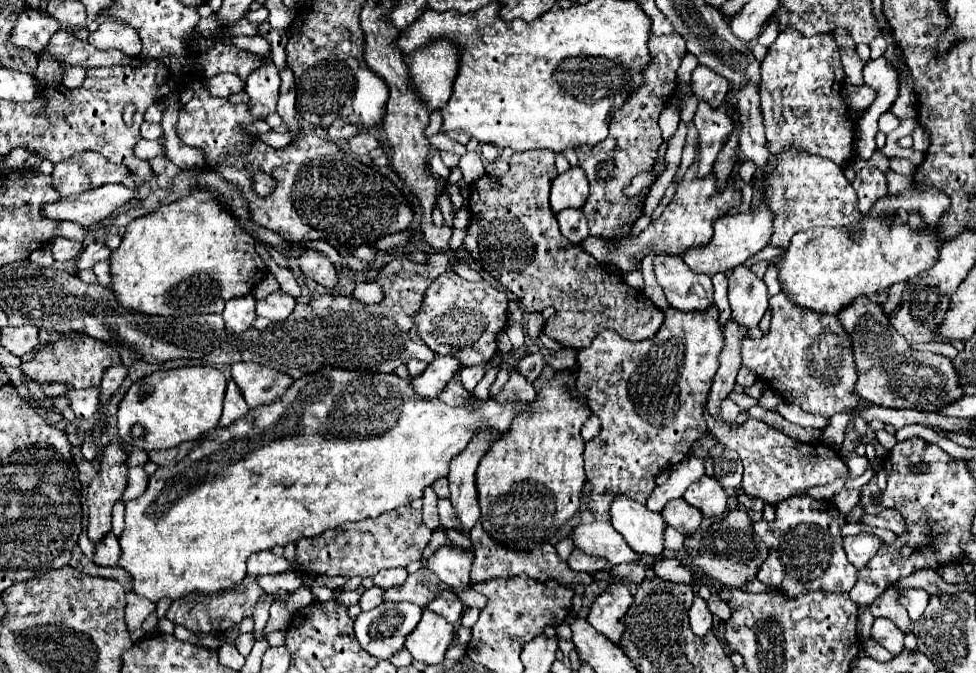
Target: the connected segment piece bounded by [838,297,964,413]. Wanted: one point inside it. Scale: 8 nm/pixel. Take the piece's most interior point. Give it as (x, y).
(890, 374)

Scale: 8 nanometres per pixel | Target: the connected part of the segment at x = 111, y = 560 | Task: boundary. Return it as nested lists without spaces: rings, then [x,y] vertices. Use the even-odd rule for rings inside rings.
[[[110,531],[110,535],[106,535],[106,539],[102,539],[102,543],[96,545],[94,563],[114,567],[118,559],[120,559],[120,543],[118,543],[118,537],[114,537],[114,533]]]

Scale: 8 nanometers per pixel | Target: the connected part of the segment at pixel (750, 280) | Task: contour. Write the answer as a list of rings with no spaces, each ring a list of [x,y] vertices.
[[[744,265],[732,269],[728,283],[730,283],[728,301],[732,307],[732,319],[748,329],[750,339],[760,339],[764,333],[758,329],[758,321],[768,311],[766,283]]]

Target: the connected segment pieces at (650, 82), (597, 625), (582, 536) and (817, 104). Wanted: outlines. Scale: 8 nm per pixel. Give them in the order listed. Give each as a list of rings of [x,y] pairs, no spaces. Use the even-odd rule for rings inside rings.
[[[674,33],[674,35],[662,35],[650,37],[650,53],[652,53],[652,63],[644,69],[644,85],[632,93],[624,107],[618,109],[612,115],[610,121],[610,135],[606,141],[598,143],[596,147],[578,147],[576,153],[580,157],[580,167],[586,171],[586,177],[590,181],[590,197],[586,205],[582,207],[590,235],[614,235],[614,231],[622,225],[632,225],[640,215],[642,215],[642,199],[644,195],[640,193],[638,197],[624,197],[622,189],[630,185],[632,177],[636,173],[648,171],[654,163],[654,157],[658,153],[658,147],[662,145],[662,131],[658,127],[658,115],[664,109],[668,95],[672,95],[676,87],[676,69],[680,67],[682,57],[686,55],[686,41]]]
[[[610,585],[606,593],[594,599],[588,613],[588,623],[608,641],[614,641],[618,645],[624,631],[624,615],[630,609],[630,603],[632,593],[626,585]]]
[[[594,521],[594,523],[576,523],[568,533],[576,549],[582,549],[588,555],[604,557],[612,565],[620,563],[646,563],[642,555],[636,555],[622,535],[608,523],[608,521]]]
[[[792,27],[782,31],[760,71],[760,111],[766,127],[766,147],[780,155],[784,147],[806,149],[812,155],[832,159],[840,167],[852,159],[856,129],[846,123],[848,107],[842,99],[844,69],[832,35],[798,35]]]

